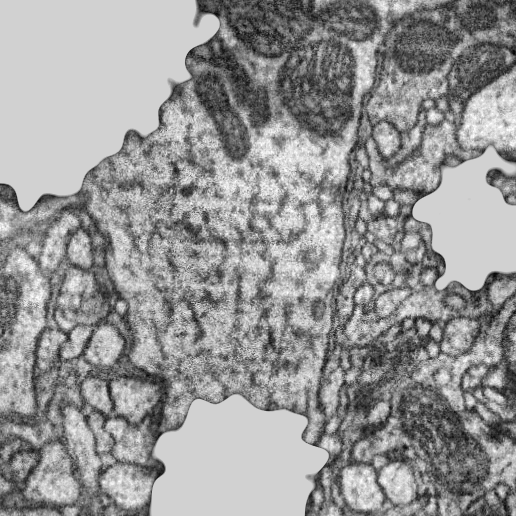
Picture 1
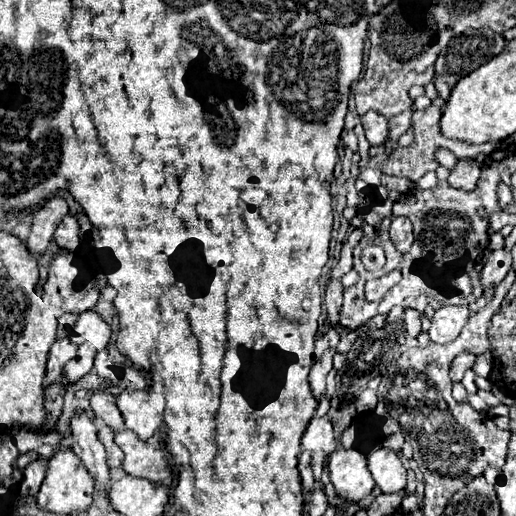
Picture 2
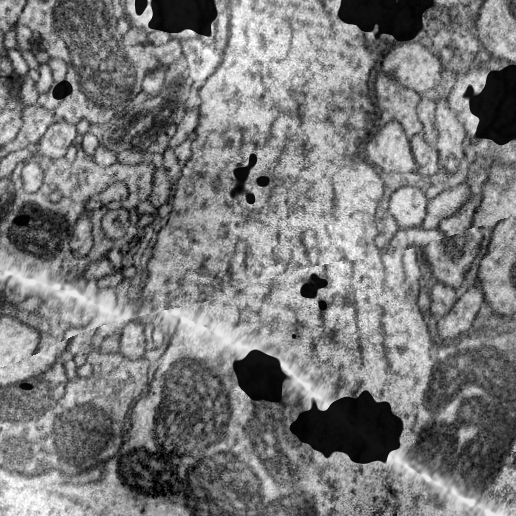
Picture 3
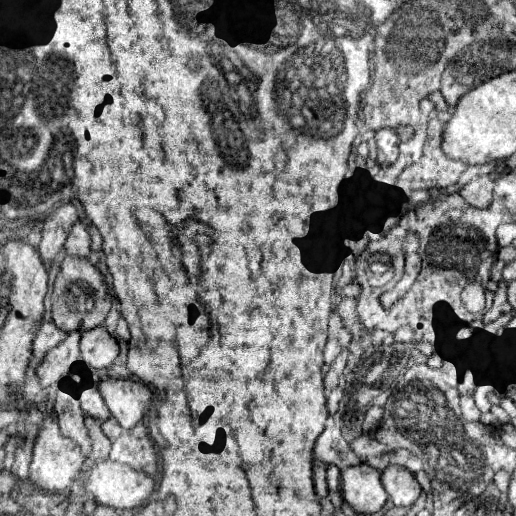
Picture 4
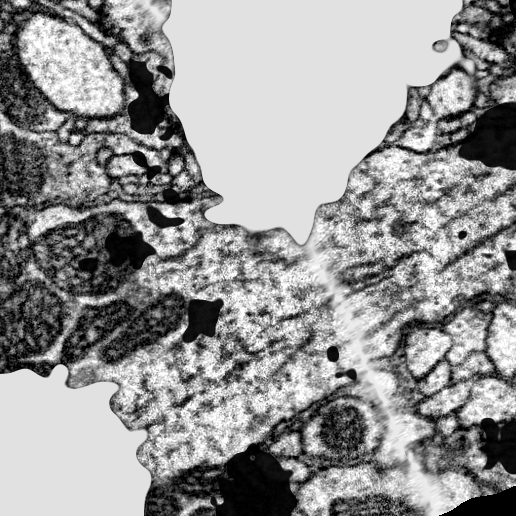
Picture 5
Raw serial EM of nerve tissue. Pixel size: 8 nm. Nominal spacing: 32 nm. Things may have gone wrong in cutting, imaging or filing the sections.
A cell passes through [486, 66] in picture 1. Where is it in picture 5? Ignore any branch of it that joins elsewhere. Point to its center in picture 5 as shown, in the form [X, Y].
[12, 91]

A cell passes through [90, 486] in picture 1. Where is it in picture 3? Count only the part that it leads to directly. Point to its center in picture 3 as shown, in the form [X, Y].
[450, 145]

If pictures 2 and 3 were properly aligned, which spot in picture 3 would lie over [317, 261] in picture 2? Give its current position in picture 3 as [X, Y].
[169, 230]

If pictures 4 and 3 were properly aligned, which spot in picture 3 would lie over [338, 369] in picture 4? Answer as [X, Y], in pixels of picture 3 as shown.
[179, 135]

